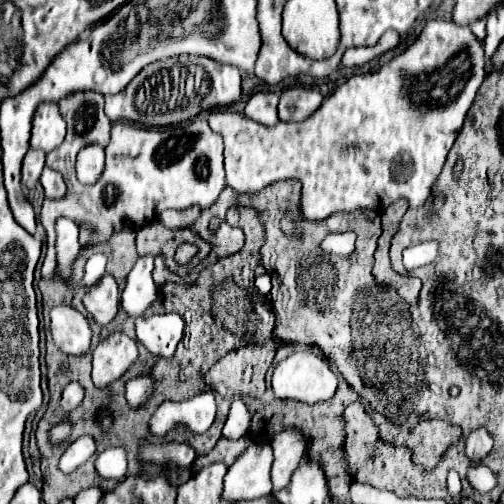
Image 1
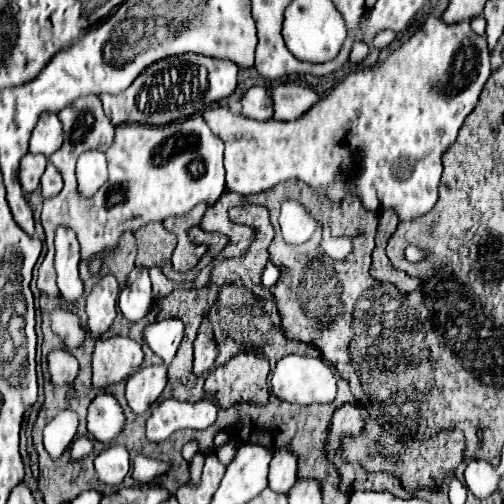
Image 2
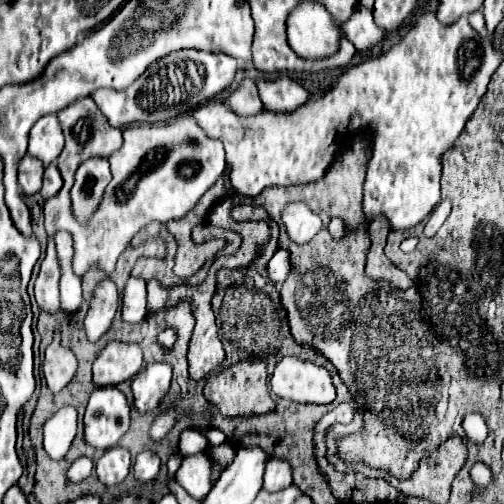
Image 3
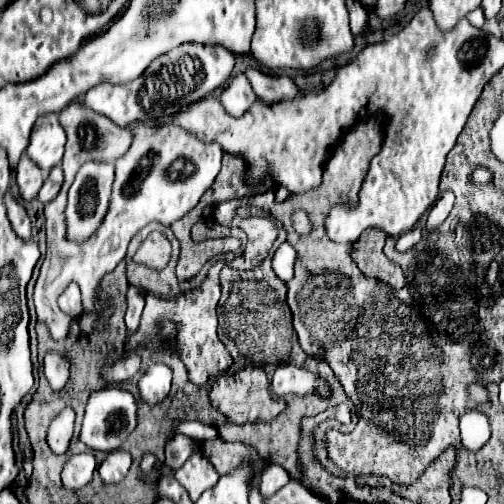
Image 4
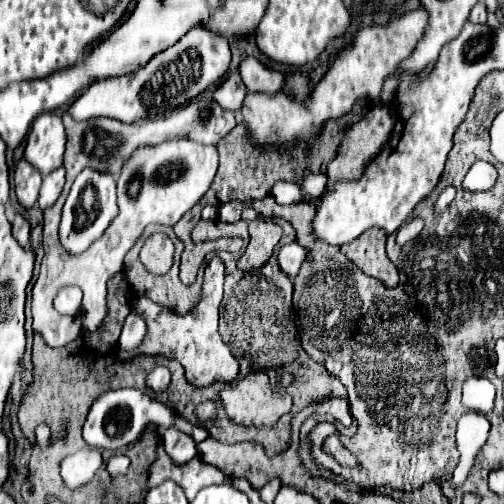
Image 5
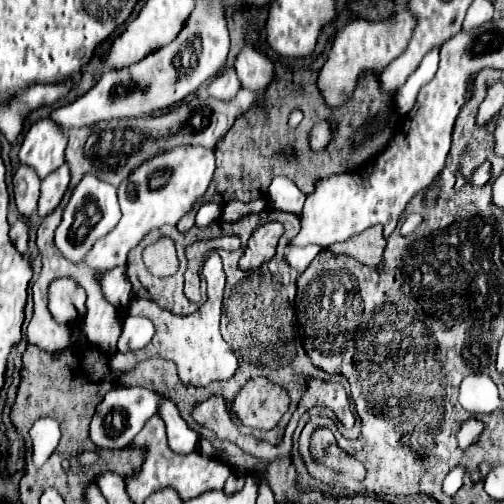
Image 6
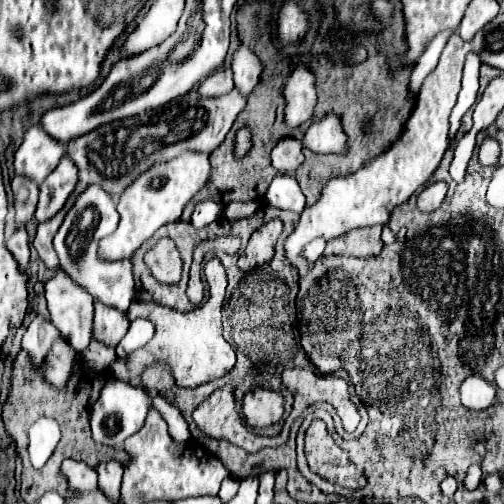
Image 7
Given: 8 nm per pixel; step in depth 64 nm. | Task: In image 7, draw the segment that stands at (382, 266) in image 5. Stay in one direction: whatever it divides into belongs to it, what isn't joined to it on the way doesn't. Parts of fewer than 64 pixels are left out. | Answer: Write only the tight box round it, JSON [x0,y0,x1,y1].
[330,226,382,256]

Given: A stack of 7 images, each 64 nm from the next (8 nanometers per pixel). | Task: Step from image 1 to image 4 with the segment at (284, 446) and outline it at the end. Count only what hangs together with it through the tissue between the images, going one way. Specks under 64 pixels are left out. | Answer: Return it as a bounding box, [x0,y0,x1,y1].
[260,464,290,498]

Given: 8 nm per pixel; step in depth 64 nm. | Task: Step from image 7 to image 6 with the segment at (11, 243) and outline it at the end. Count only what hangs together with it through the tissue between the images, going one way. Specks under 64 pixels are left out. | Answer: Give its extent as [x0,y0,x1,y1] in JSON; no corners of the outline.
[10,220,28,256]

